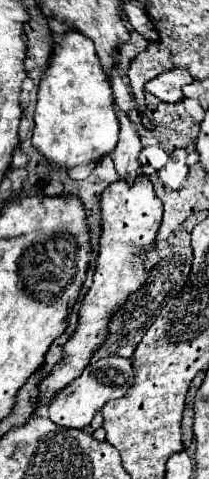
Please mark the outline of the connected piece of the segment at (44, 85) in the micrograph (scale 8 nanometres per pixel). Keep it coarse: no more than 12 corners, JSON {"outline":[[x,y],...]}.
{"outline":[[59,35],[31,141],[71,169],[109,155],[119,121],[95,45]]}

